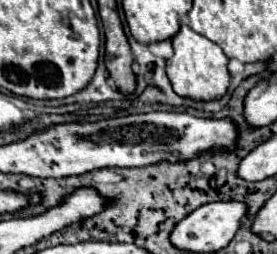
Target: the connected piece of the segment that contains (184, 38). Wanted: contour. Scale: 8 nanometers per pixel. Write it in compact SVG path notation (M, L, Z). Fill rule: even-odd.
M182 25L180 31L172 37L172 47L174 55L166 61L166 73L174 91L180 97L190 97L194 101L210 101L226 93L230 83L230 73L226 69L228 57L216 43L194 33L188 25Z

